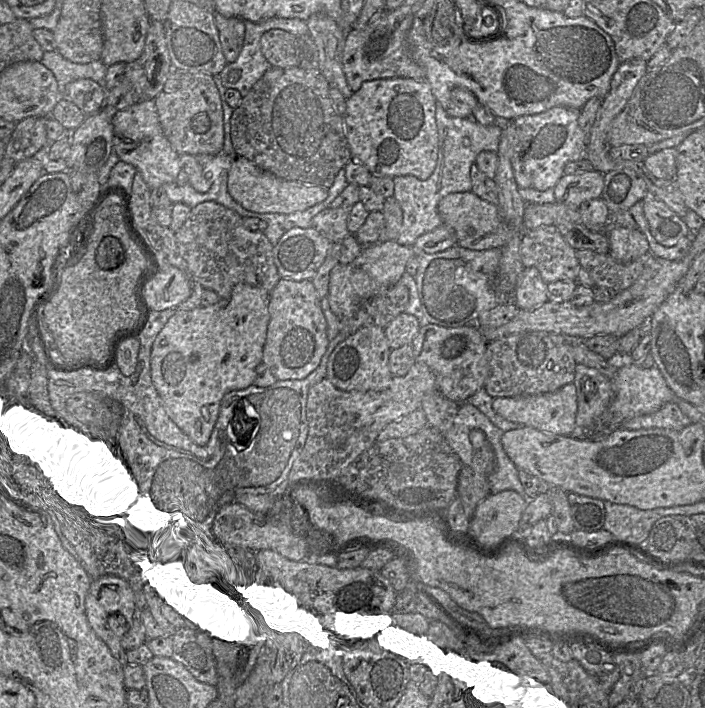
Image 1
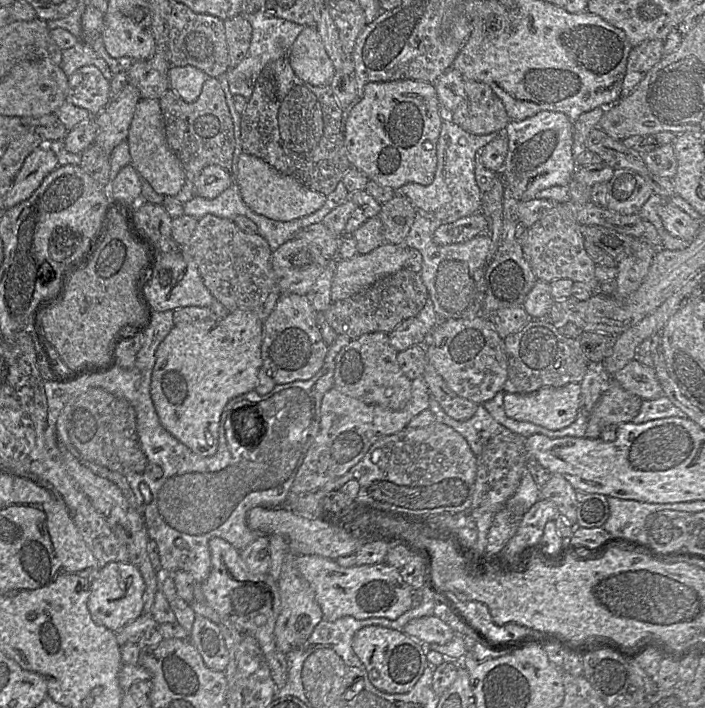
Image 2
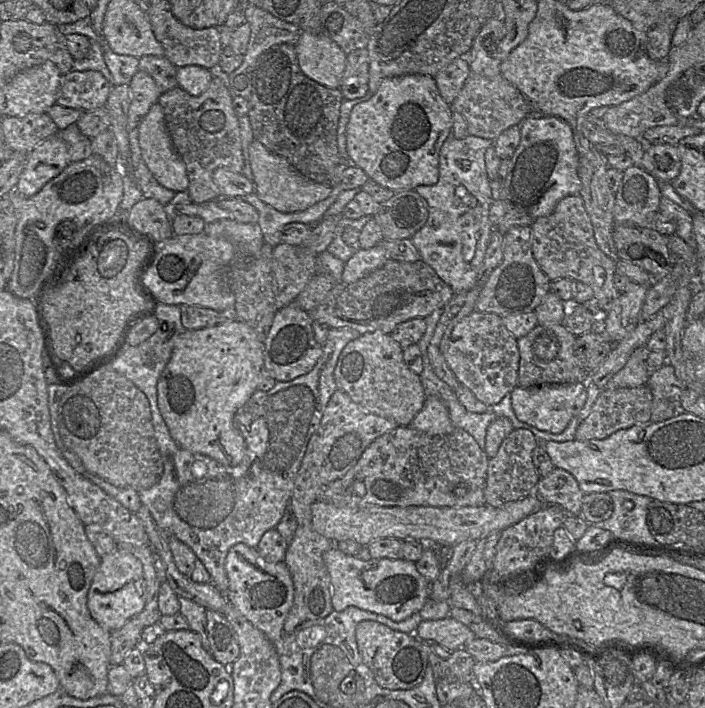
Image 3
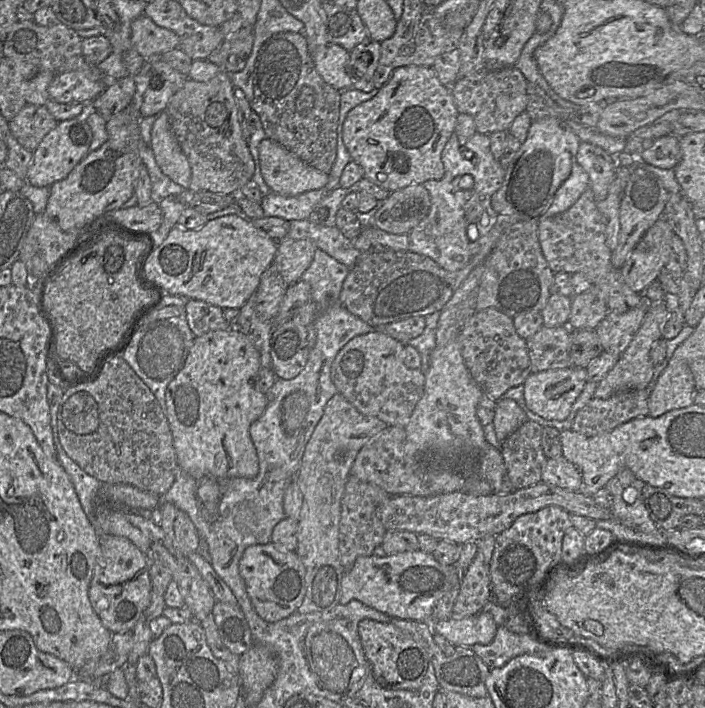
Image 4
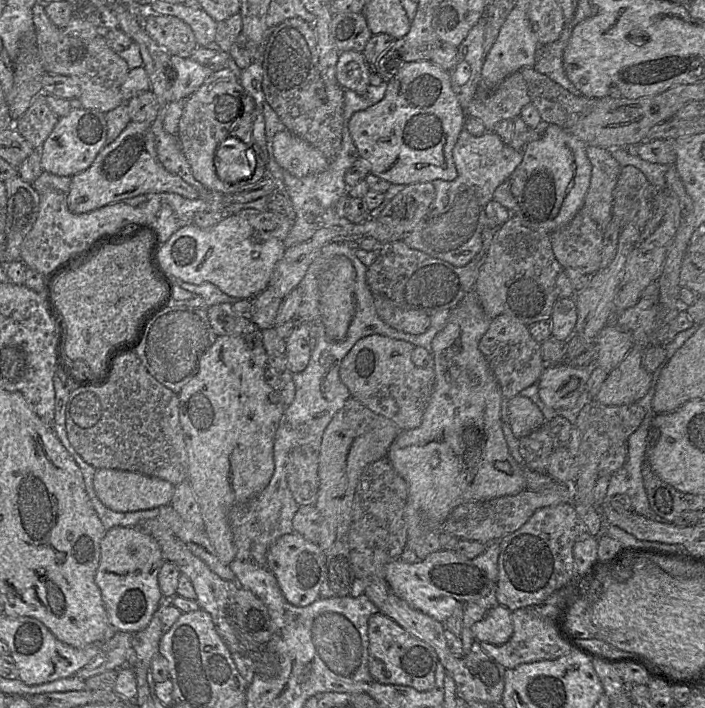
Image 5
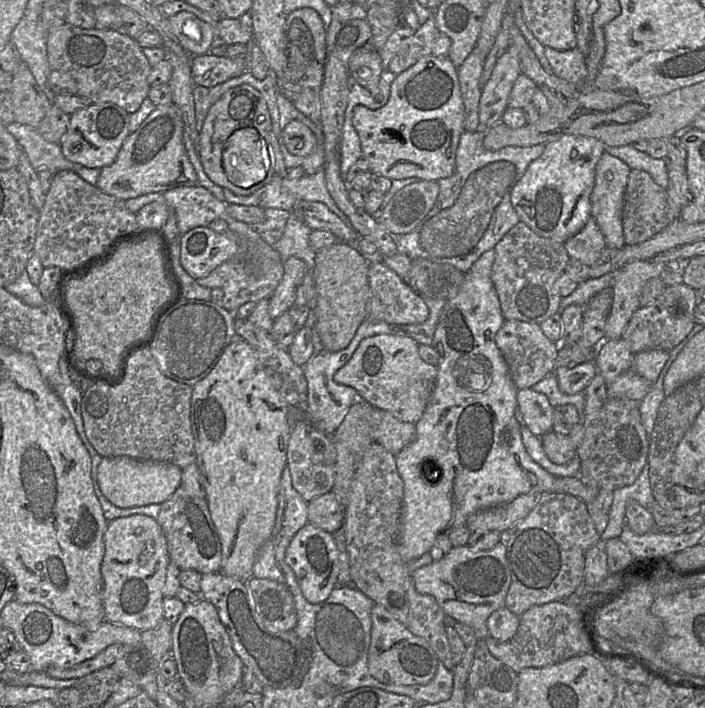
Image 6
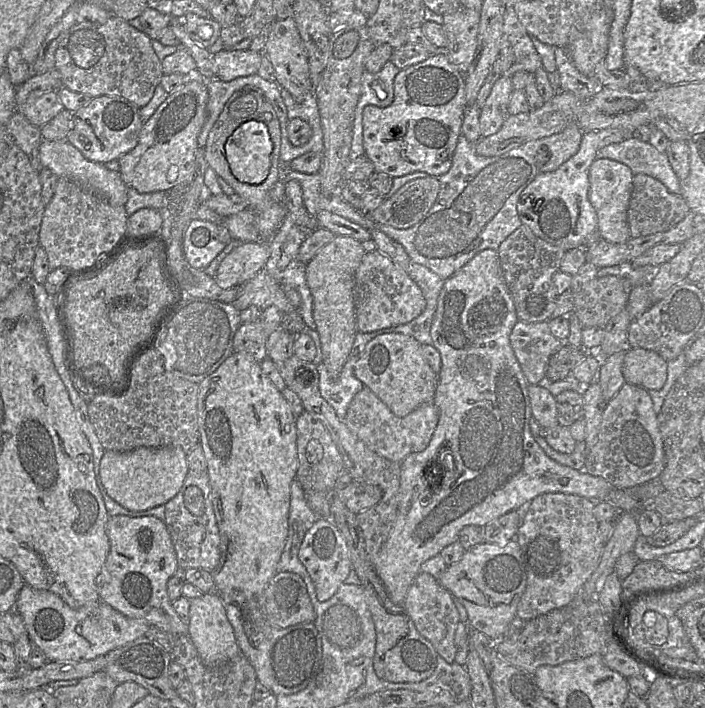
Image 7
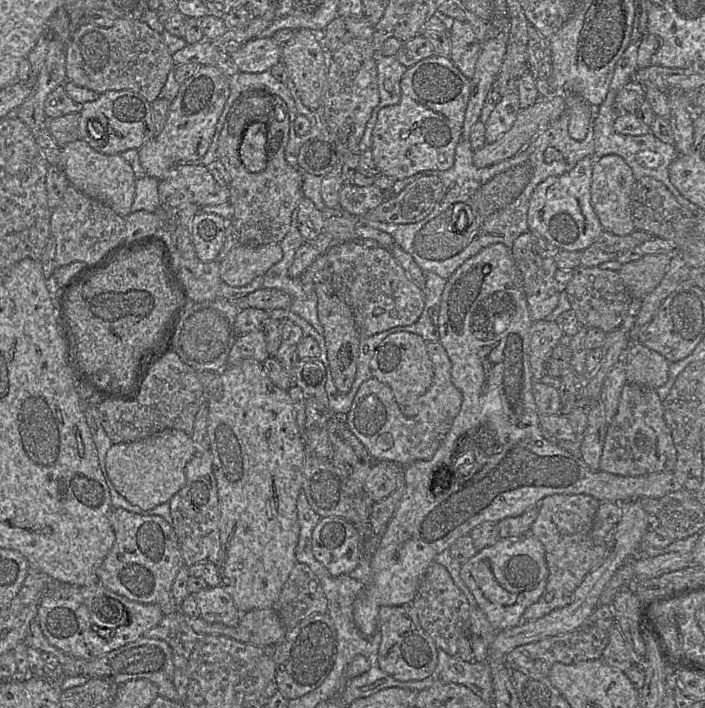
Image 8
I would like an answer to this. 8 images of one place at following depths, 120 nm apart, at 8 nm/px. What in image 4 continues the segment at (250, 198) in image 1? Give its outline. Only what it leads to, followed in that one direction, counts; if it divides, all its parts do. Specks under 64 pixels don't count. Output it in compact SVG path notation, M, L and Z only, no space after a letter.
M263 139L258 151L262 177L267 186L278 195L297 196L323 189L329 182L329 174L306 164L273 140Z

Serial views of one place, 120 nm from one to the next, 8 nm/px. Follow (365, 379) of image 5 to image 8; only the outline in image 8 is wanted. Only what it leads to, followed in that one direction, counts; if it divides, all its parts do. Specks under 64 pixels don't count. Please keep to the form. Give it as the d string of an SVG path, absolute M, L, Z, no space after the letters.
M406 331L389 334L382 340L374 350L370 369L372 377L392 389L400 410L407 417L415 415L417 400L429 389L434 378L434 367L427 353L426 341Z

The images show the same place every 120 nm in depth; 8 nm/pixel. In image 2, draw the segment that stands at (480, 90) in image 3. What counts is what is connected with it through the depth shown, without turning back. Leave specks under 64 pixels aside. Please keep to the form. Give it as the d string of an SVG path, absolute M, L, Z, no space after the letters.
M494 95L487 104L466 99L453 111L452 121L468 133L485 135L504 133L510 118L502 101Z

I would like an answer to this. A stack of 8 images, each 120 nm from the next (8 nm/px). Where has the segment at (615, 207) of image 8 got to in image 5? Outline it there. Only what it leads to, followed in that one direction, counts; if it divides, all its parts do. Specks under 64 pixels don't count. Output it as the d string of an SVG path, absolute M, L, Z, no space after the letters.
M587 145L586 155L592 165L592 172L584 207L604 231L612 219L613 191L622 167L605 148Z

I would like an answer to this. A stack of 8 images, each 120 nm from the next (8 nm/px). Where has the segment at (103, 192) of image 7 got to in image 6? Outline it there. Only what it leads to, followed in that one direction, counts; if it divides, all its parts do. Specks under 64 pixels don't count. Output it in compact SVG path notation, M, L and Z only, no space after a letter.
M15 121L6 125L7 131L16 139L34 169L47 169L52 172L74 171L83 167L69 161L58 143L48 142L36 128Z

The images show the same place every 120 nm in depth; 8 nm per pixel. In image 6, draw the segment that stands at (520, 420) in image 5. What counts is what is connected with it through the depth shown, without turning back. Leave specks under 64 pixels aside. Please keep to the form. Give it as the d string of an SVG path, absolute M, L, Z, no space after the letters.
M521 389L517 392L517 403L522 425L534 435L542 437L552 430L555 408L546 395L532 389Z

